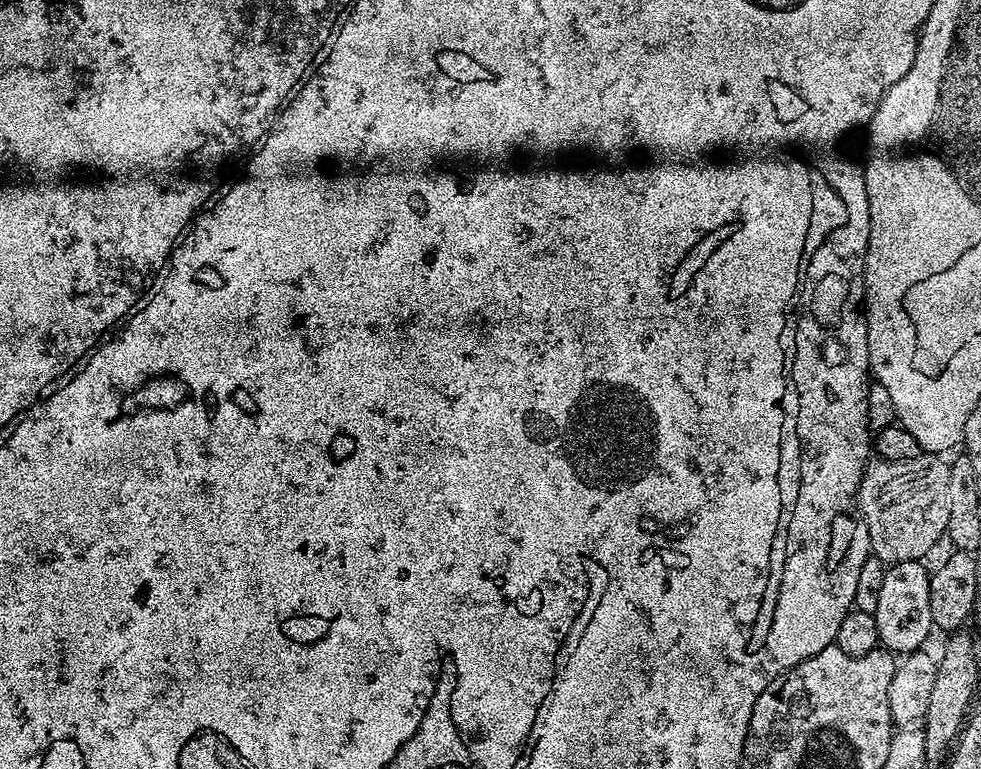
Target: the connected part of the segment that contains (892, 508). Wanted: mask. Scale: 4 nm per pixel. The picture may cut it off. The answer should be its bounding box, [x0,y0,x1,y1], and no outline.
[858,454,950,566]

